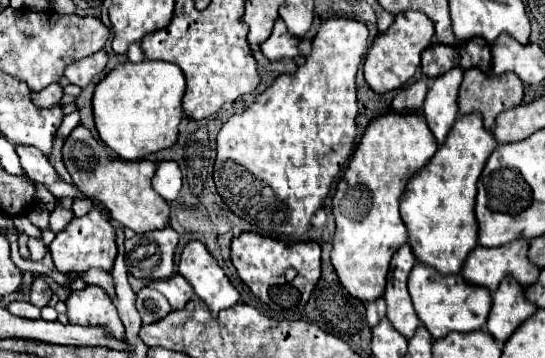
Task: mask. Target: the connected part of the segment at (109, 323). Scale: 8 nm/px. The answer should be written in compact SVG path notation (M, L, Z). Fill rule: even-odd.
M87 285L81 291L73 291L67 297L65 305L67 305L69 323L73 323L73 325L105 325L113 335L123 335L123 341L125 341L125 327L119 319L117 307L113 305L111 297L99 285Z

